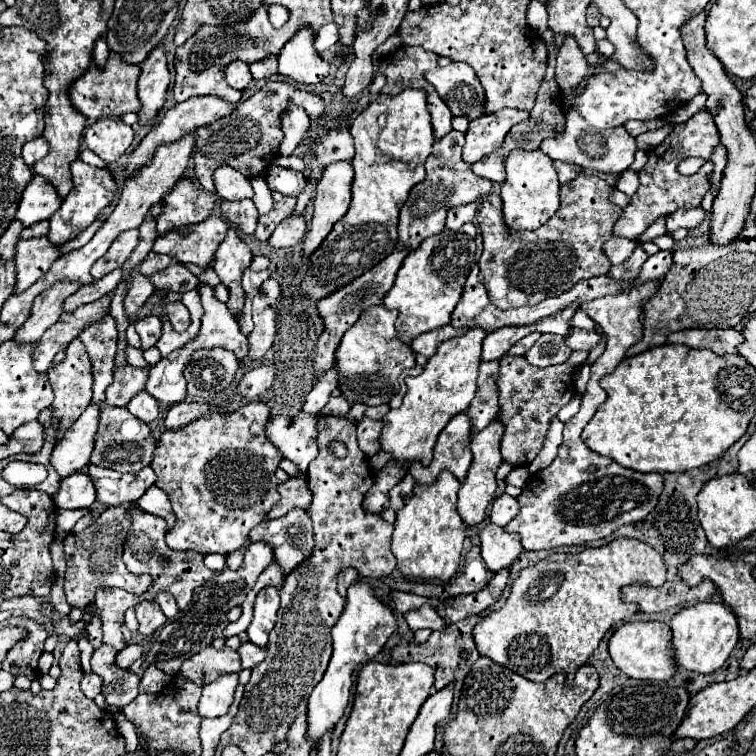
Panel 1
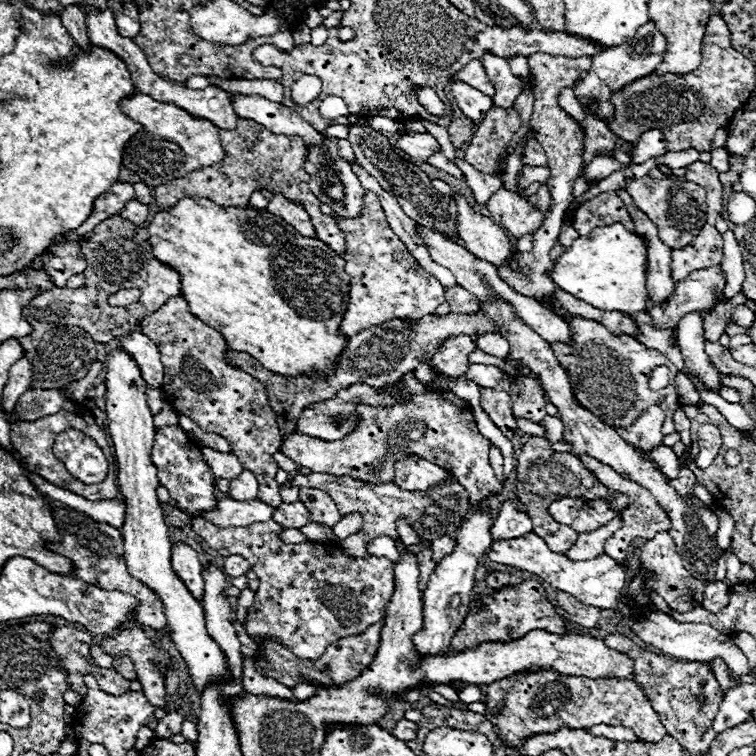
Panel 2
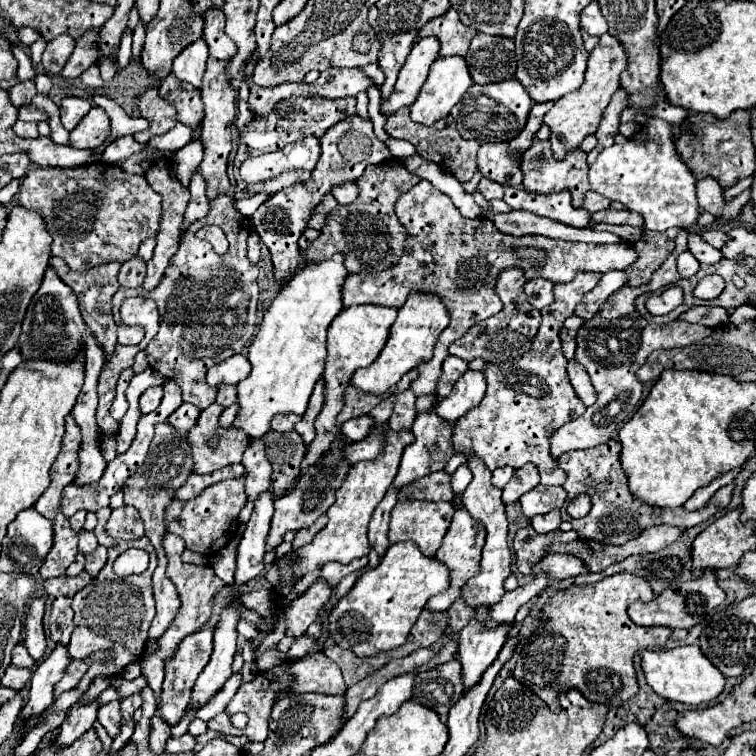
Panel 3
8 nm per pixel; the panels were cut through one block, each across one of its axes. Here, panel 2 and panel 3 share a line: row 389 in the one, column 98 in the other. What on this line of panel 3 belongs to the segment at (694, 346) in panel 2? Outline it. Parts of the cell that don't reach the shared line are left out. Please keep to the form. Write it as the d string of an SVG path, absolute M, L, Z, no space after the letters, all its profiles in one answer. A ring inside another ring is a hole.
M108 702L98 708L98 722L108 730L110 736L116 736L120 730L120 702Z

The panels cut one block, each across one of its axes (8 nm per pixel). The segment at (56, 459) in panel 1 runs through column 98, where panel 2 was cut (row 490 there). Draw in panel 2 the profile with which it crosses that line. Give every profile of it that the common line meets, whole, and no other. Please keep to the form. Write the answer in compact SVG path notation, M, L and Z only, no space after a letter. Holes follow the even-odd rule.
M404 456L394 464L394 484L404 490L426 490L442 480L446 480L446 470L420 456Z

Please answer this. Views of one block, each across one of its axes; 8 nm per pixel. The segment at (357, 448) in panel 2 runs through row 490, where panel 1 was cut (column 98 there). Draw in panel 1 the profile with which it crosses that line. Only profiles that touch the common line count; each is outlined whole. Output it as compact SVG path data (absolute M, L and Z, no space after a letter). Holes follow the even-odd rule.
M90 464L88 476L96 486L98 502L106 506L130 504L138 500L156 482L156 474L152 472L150 466L142 468L136 474L120 474L120 472Z

